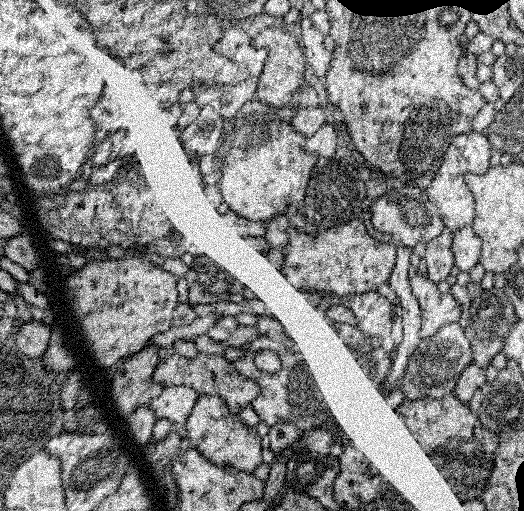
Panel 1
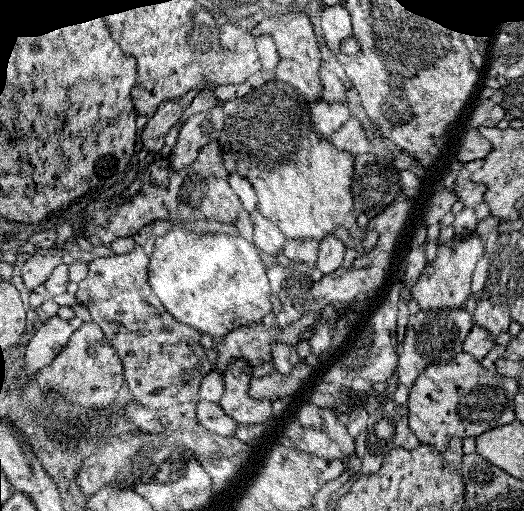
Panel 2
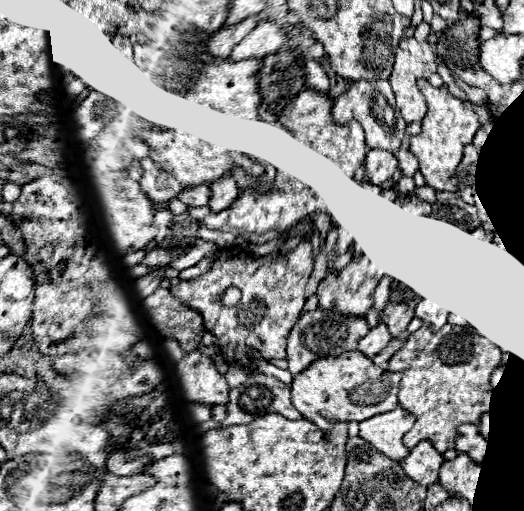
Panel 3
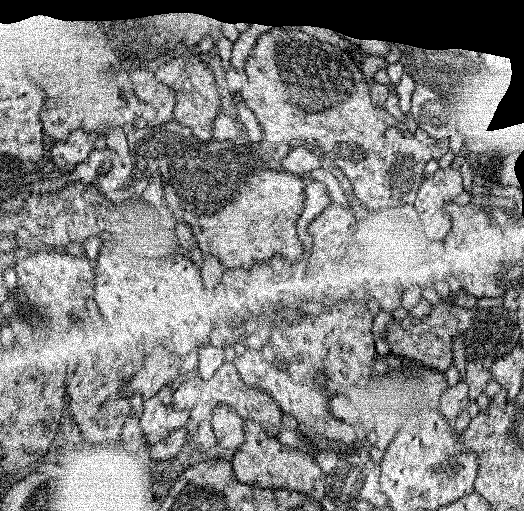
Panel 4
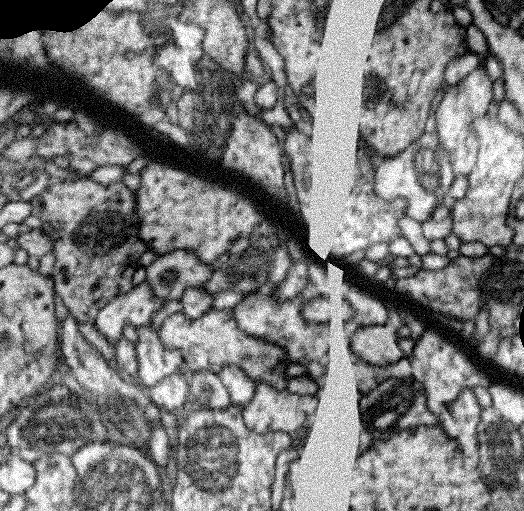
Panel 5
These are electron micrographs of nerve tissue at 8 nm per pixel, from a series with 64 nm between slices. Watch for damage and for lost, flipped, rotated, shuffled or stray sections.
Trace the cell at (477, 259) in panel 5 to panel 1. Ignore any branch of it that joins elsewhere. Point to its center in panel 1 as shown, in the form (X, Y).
(437, 309)

